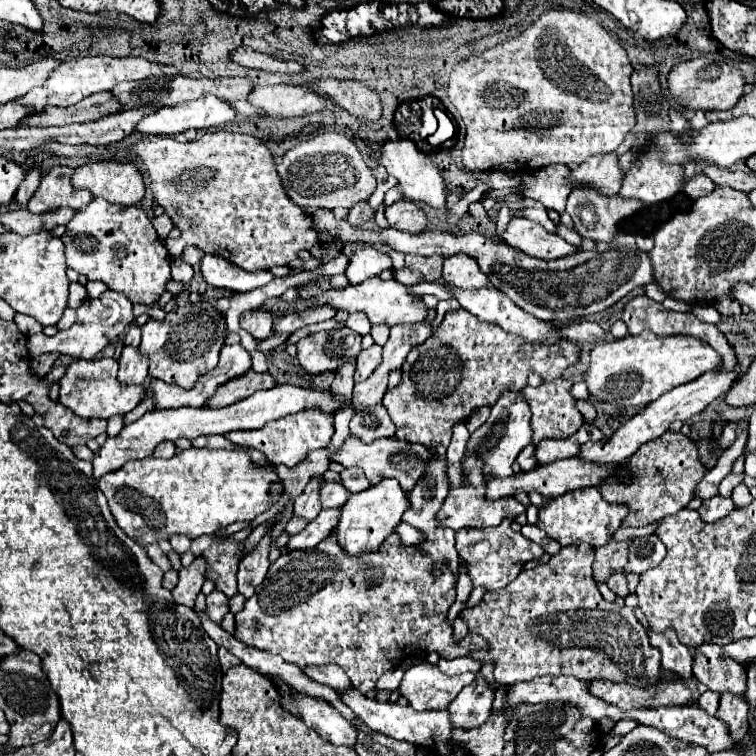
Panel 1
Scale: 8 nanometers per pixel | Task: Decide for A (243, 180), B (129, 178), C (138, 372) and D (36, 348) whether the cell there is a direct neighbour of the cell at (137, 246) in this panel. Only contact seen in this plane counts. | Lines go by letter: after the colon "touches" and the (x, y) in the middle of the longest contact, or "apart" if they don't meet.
A: touches (167, 249)
B: touches (115, 203)
C: apart
D: touches (122, 293)

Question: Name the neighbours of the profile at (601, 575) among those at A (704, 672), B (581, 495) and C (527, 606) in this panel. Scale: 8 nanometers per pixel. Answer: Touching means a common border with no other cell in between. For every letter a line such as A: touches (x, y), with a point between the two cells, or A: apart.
A: apart
B: touches (605, 543)
C: touches (591, 568)

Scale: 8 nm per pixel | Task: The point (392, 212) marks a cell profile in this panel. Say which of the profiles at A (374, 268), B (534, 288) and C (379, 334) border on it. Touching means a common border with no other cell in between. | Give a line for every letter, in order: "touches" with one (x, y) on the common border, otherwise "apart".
A: apart
B: touches (407, 232)
C: apart

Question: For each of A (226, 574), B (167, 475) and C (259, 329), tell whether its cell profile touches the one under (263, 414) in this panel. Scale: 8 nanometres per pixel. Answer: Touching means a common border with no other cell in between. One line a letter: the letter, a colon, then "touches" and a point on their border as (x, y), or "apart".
A: apart
B: touches (123, 465)
C: apart

